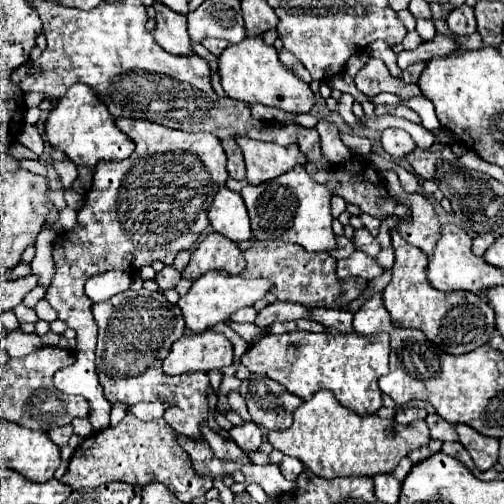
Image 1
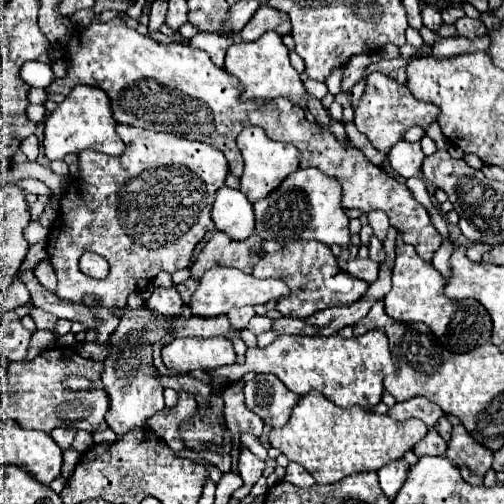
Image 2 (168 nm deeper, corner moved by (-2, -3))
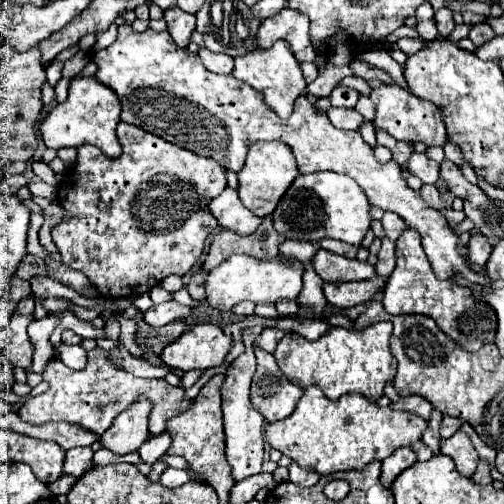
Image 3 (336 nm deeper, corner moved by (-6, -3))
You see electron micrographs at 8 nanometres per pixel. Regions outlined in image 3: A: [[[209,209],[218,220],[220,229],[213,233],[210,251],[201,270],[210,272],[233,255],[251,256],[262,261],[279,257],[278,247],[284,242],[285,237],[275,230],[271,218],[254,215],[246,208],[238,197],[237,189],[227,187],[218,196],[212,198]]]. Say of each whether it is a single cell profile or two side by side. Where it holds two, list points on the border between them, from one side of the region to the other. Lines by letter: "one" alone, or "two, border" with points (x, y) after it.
A: two, border (263, 217), (256, 229), (249, 234), (235, 233), (231, 229), (220, 228)

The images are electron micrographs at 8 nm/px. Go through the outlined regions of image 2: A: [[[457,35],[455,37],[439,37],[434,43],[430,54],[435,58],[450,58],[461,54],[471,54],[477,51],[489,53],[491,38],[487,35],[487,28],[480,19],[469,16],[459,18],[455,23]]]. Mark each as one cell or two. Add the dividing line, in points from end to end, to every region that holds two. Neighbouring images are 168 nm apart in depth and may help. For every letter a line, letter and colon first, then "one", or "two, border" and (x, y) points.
A: two, border (457, 35), (459, 34), (470, 39), (483, 34), (486, 35)

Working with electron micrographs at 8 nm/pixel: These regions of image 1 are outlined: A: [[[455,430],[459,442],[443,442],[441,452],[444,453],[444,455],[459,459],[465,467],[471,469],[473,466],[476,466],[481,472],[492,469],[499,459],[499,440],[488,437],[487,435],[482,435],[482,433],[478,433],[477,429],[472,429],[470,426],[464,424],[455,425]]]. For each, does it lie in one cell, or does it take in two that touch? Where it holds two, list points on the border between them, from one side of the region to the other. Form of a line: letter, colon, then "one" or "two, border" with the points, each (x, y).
A: two, border (458, 442), (464, 447), (475, 465)

